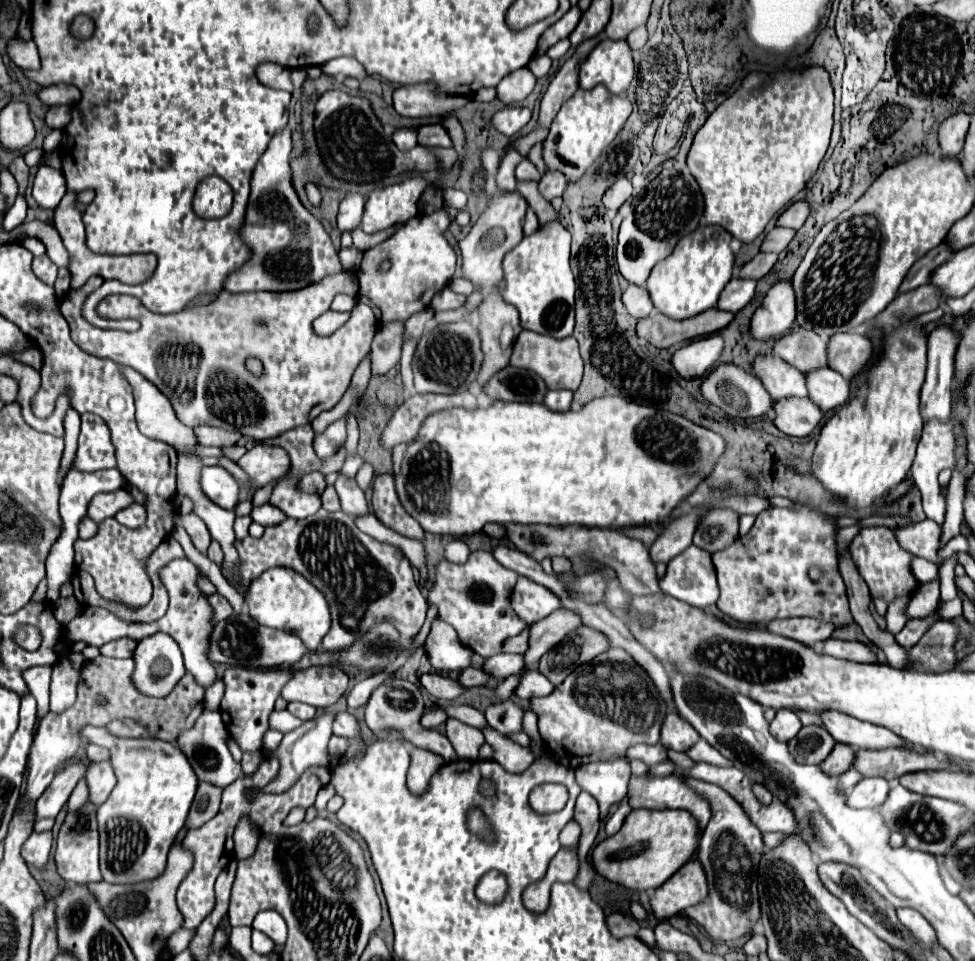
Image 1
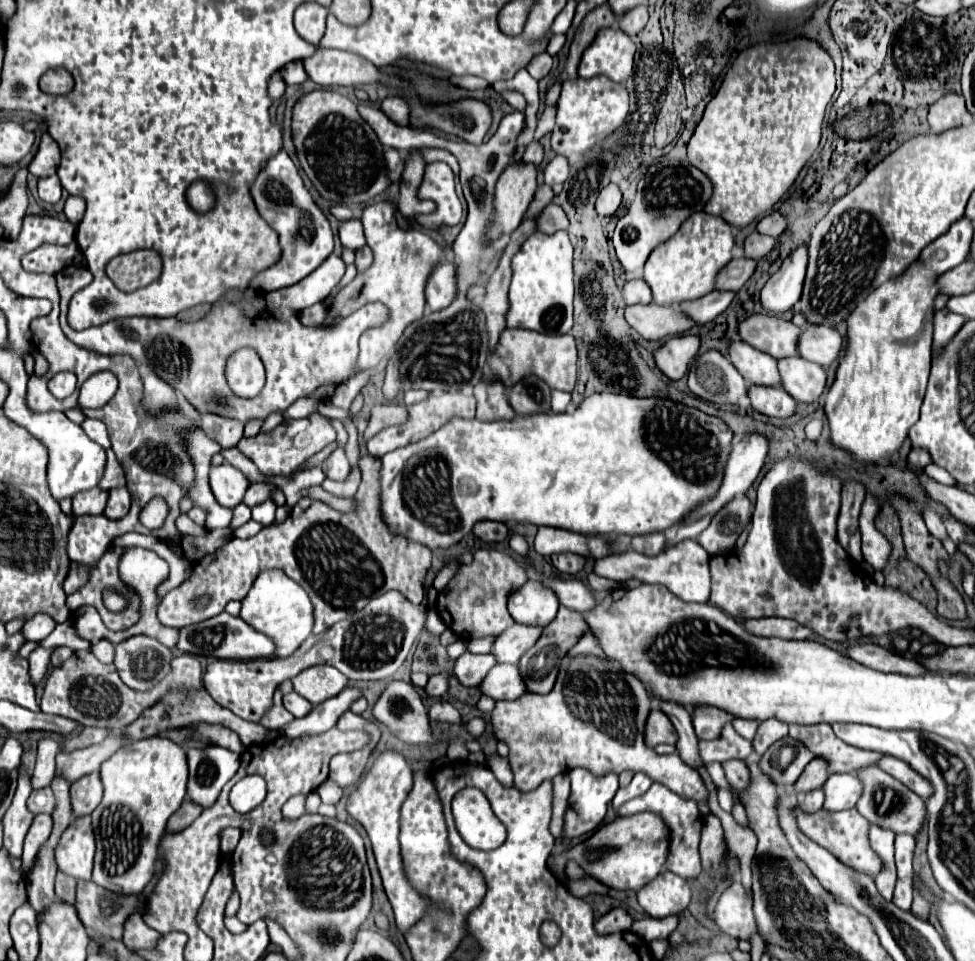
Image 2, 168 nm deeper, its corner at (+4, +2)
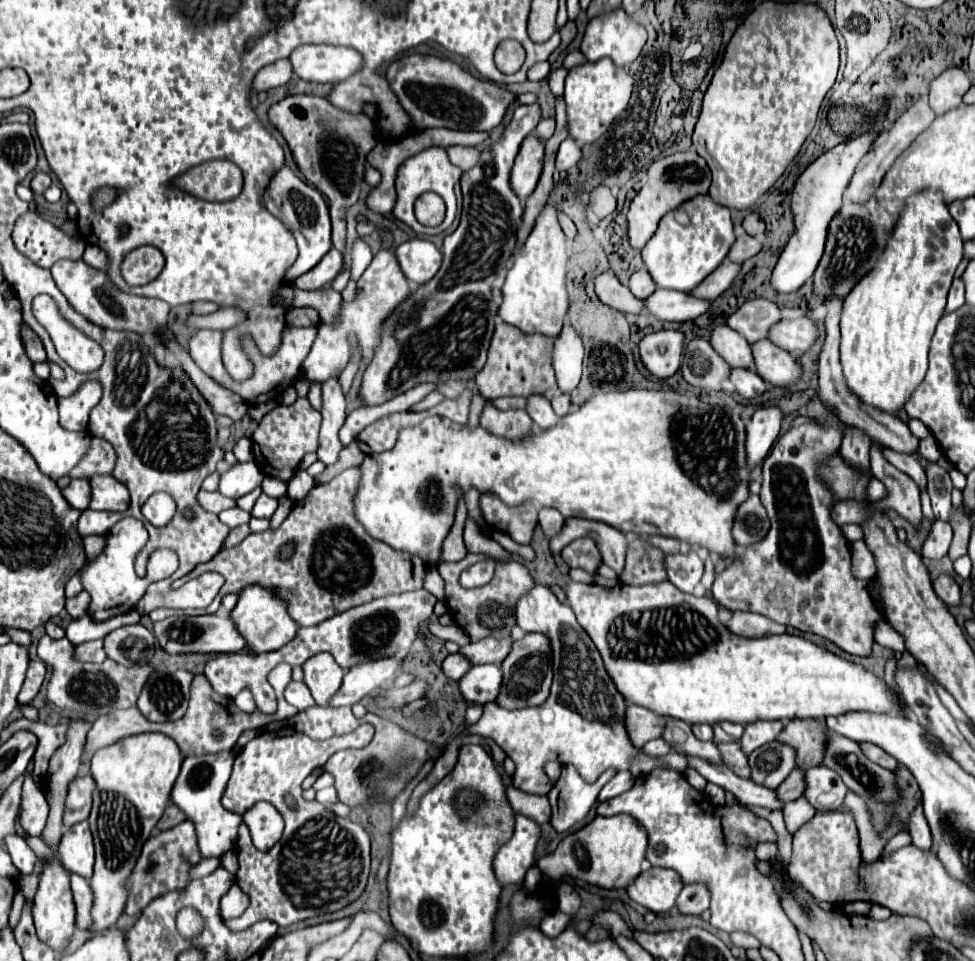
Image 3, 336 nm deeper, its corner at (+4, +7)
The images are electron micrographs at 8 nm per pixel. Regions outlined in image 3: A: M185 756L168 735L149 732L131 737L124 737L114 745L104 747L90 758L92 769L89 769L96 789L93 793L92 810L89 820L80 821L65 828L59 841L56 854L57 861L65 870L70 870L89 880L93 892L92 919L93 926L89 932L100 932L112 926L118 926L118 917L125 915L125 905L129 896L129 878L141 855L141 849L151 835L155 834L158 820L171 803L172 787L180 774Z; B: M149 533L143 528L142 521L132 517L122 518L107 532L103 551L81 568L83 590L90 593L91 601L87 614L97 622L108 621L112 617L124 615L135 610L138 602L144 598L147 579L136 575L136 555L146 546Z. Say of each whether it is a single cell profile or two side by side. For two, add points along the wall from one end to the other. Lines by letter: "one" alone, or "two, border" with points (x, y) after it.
A: two, border (89, 820), (88, 827), (94, 847), (94, 863), (89, 880)
B: one

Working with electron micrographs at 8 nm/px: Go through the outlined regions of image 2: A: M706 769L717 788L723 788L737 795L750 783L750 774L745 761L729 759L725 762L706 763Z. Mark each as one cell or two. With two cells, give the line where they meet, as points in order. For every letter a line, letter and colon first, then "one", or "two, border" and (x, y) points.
A: two, border (721, 763), (725, 779), (738, 791)

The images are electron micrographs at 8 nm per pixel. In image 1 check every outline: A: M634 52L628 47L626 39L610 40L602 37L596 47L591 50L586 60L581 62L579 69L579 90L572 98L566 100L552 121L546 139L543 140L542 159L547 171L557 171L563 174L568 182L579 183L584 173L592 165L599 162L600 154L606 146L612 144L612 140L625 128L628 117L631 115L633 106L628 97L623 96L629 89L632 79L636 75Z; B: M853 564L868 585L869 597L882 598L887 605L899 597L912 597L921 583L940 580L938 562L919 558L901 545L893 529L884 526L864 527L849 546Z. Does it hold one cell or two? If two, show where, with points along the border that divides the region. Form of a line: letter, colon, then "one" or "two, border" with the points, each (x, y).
A: two, border (579, 89), (590, 90), (594, 86), (602, 85), (613, 94), (622, 95)
B: two, border (917, 557), (911, 562), (911, 570), (920, 583)

